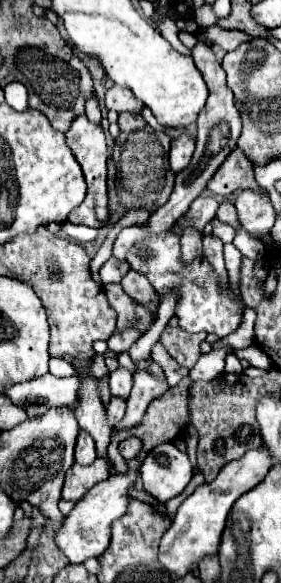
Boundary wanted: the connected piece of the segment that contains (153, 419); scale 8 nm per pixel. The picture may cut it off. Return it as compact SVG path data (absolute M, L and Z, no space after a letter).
M183 378L177 386L169 388L161 398L155 398L155 400L149 404L149 408L147 408L147 412L145 412L145 418L143 418L143 422L141 422L139 426L135 426L135 428L125 428L125 430L115 430L115 432L113 432L111 444L109 444L109 458L111 458L111 462L113 462L115 466L121 466L121 464L125 466L125 462L121 460L121 454L119 454L119 450L117 450L117 444L119 444L121 440L129 438L129 436L141 438L145 450L153 450L155 446L159 446L159 444L163 444L163 442L171 442L171 440L175 440L179 434L185 432L185 424L187 424L187 420L189 420L187 388L189 388L189 378Z

